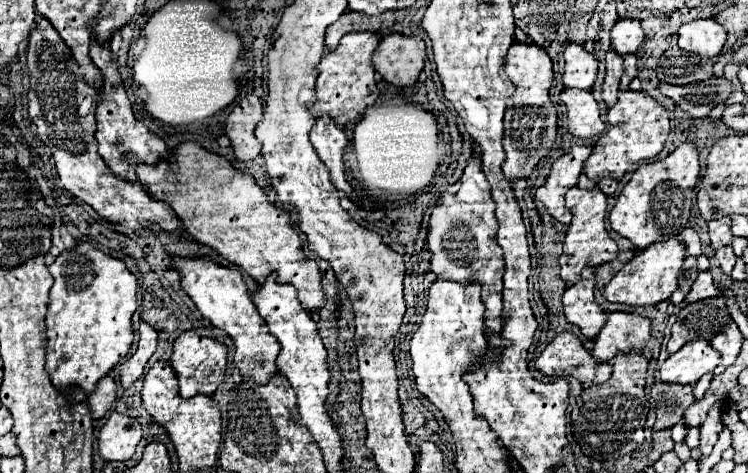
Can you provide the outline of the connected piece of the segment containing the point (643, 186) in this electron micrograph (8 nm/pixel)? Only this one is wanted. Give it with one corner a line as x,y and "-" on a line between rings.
683,143
671,155
655,163
643,163
623,187
609,213
611,229
629,239
635,249
647,249
667,237
677,237
687,227
693,203
693,189
699,181
699,153
693,143

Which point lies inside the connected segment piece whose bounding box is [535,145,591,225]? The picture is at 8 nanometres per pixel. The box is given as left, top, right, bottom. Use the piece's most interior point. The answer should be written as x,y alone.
566,170

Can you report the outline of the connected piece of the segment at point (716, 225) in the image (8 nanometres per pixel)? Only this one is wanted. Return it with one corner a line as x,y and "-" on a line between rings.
731,217
715,219
709,221
709,237
711,237
711,247
721,249
731,243

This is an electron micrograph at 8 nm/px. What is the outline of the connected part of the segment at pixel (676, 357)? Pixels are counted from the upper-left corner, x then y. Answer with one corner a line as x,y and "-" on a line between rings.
693,339
661,365
661,379
667,383
693,385
721,363
719,353
705,339

